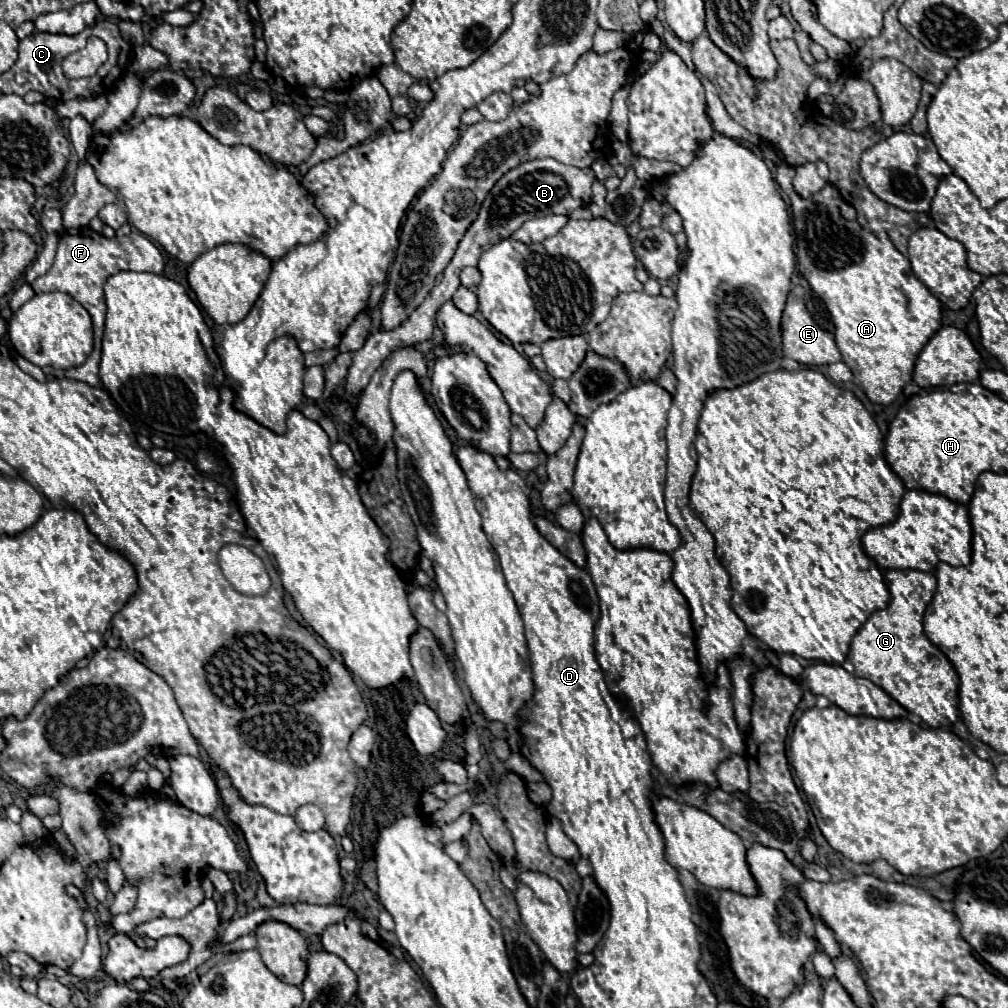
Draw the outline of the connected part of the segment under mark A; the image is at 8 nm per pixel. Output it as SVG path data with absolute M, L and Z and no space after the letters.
M784 162L776 166L776 182L792 200L798 270L808 280L812 290L824 300L836 326L836 344L842 352L842 360L850 366L850 370L854 370L854 382L874 404L892 404L900 396L904 386L912 382L912 370L924 344L940 330L940 300L930 294L928 288L914 276L910 260L902 256L890 240L882 242L870 230L864 230L858 222L842 218L838 210L842 198L832 184L824 186L820 192L816 192L816 196L800 198L792 188L792 178L792 166Z

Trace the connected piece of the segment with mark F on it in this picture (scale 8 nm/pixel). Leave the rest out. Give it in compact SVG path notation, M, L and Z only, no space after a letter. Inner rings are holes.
M76 228L68 230L60 238L60 246L56 252L56 260L44 276L36 278L32 282L32 290L36 294L44 292L66 292L70 294L76 302L80 302L94 322L94 350L92 350L88 360L82 366L68 368L66 378L86 382L88 386L98 386L98 364L100 364L100 338L104 332L104 316L106 316L106 304L104 304L104 292L102 286L108 276L120 272L120 270L132 270L132 272L152 272L152 274L162 274L164 270L164 258L160 258L160 250L138 230L132 230L128 236L122 240L118 238L106 238L92 228Z

